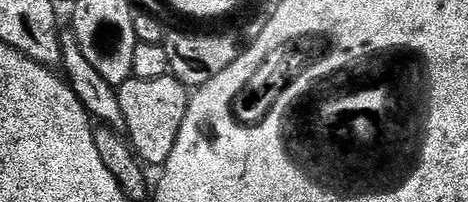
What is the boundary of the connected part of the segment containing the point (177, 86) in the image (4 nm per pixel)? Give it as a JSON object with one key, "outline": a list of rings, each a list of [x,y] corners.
{"outline":[[[172,74],[157,77],[155,81],[127,79],[118,88],[118,101],[122,105],[122,117],[126,117],[126,137],[141,163],[149,168],[163,168],[164,162],[174,153],[175,142],[186,121],[190,89]]]}

